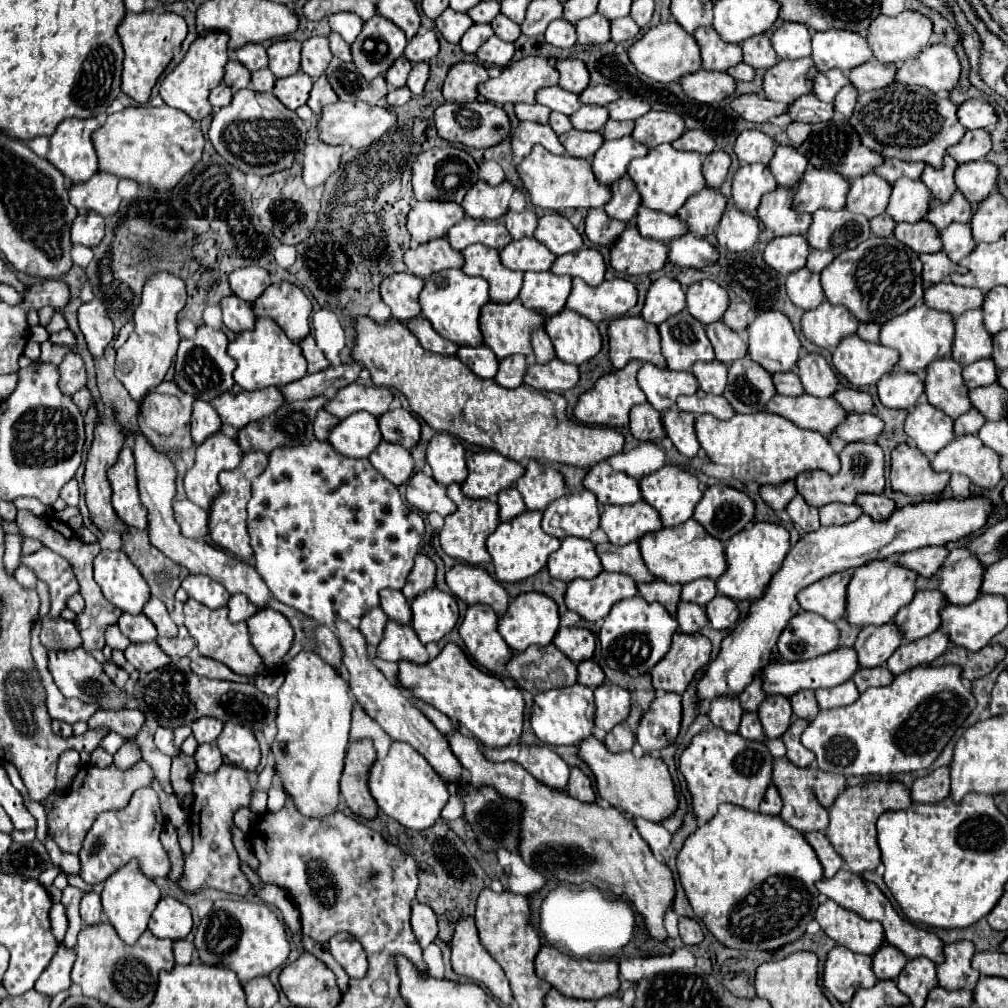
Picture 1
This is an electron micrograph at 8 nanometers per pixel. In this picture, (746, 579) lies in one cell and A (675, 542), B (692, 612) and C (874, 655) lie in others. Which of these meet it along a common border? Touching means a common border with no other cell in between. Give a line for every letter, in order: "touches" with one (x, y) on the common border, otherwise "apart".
A: touches (726, 562)
B: apart
C: apart

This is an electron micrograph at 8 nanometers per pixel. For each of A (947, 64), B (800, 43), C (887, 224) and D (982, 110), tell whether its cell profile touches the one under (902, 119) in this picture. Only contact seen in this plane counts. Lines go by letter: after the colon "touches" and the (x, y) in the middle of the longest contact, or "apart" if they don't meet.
A: touches (918, 85)
B: apart
C: apart
D: touches (959, 121)

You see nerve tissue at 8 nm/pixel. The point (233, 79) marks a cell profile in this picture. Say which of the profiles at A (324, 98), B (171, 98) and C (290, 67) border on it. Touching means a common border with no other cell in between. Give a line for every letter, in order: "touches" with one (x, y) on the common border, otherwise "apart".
A: apart
B: touches (224, 68)
C: apart

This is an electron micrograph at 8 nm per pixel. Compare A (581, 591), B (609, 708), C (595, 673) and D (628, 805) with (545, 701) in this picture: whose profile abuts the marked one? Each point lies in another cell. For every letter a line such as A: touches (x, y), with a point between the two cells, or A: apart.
A: apart
B: touches (595, 707)
C: touches (585, 685)
D: touches (584, 739)

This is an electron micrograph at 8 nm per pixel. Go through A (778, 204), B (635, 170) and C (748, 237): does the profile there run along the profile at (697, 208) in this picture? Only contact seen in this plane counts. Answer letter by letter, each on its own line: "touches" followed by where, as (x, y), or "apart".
A: apart
B: touches (688, 198)
C: touches (719, 221)

